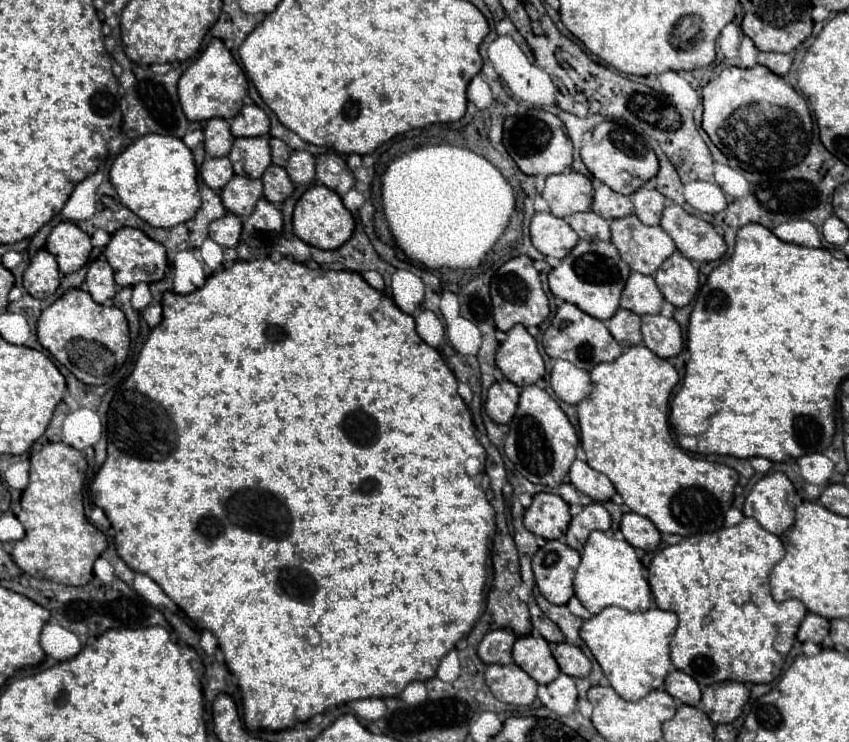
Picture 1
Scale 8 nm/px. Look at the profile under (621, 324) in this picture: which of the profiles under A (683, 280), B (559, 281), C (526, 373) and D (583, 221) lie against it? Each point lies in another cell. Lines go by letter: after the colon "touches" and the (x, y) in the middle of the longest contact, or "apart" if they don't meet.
A: apart
B: touches (611, 316)
C: apart
D: apart

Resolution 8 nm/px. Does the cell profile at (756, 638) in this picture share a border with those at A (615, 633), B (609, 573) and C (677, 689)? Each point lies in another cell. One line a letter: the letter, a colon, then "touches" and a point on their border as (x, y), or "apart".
A: touches (672, 634)
B: touches (649, 584)
C: touches (689, 676)

